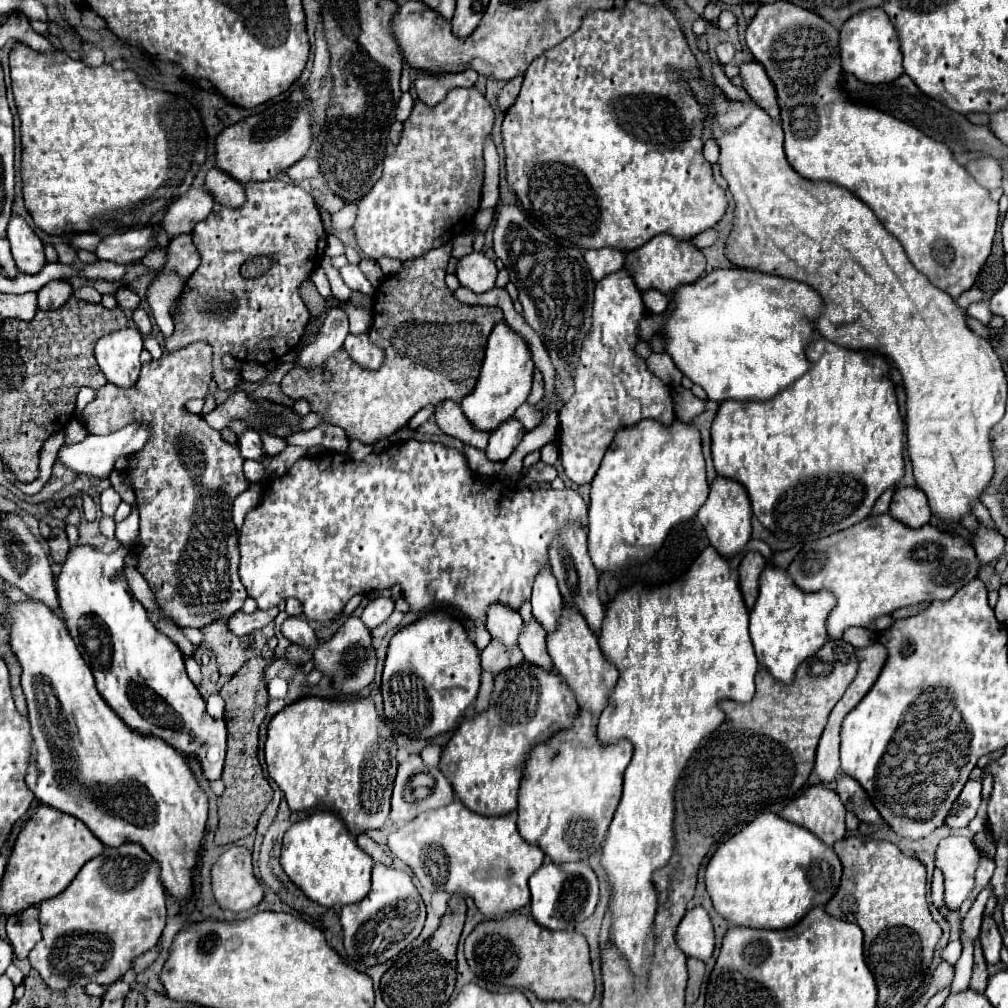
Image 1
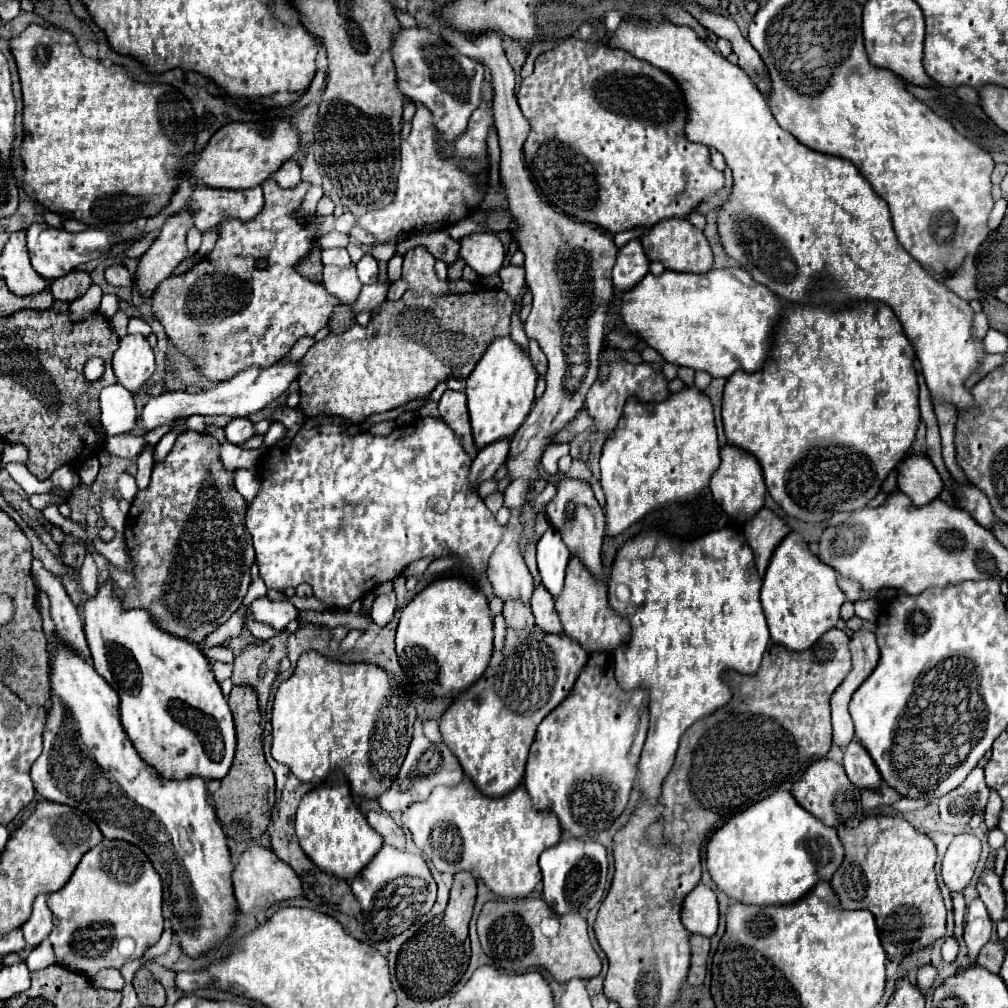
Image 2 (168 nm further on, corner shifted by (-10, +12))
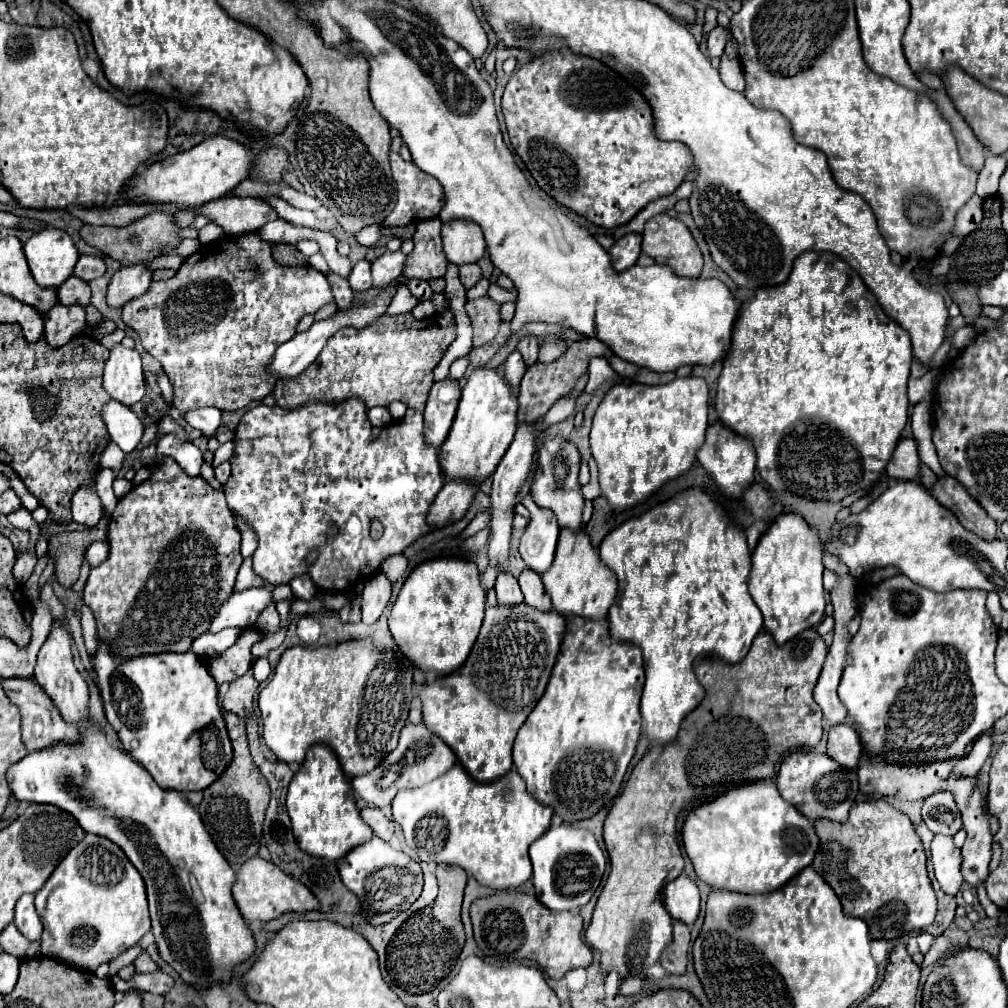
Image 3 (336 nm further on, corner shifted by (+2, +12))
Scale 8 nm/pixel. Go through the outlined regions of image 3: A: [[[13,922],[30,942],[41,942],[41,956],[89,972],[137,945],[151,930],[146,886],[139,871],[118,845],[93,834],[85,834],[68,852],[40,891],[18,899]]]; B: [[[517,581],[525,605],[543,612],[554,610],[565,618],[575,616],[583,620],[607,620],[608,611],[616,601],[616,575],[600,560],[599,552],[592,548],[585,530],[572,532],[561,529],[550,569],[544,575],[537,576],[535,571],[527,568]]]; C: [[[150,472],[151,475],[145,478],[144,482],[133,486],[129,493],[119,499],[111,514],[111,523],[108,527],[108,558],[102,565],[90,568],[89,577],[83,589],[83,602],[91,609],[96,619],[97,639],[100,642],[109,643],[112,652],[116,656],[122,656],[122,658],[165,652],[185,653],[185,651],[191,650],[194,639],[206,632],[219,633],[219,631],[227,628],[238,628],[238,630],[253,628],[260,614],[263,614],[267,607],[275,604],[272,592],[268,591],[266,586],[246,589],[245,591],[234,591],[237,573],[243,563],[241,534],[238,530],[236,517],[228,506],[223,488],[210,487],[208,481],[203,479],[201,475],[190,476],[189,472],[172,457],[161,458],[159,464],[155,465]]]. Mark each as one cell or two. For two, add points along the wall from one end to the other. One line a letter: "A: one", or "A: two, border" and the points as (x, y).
A: two, border (35, 894), (34, 907), (42, 925), (41, 941)
B: two, border (541, 576), (541, 583), (549, 596), (552, 609)
C: two, border (234, 591), (211, 618), (208, 631)

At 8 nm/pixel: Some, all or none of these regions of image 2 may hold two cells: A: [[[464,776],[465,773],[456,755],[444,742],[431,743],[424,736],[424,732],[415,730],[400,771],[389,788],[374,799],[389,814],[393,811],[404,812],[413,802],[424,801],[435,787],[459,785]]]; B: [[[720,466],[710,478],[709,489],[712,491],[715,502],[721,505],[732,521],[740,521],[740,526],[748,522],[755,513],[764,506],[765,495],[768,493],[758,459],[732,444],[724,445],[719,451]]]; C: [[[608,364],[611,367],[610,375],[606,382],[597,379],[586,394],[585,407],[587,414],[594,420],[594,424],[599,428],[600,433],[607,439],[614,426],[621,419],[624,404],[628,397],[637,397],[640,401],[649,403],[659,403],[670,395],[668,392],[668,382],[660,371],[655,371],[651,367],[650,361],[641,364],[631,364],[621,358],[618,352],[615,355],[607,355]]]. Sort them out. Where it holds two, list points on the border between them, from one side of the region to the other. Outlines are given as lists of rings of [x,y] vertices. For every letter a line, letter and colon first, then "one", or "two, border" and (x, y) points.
A: one
B: one
C: one

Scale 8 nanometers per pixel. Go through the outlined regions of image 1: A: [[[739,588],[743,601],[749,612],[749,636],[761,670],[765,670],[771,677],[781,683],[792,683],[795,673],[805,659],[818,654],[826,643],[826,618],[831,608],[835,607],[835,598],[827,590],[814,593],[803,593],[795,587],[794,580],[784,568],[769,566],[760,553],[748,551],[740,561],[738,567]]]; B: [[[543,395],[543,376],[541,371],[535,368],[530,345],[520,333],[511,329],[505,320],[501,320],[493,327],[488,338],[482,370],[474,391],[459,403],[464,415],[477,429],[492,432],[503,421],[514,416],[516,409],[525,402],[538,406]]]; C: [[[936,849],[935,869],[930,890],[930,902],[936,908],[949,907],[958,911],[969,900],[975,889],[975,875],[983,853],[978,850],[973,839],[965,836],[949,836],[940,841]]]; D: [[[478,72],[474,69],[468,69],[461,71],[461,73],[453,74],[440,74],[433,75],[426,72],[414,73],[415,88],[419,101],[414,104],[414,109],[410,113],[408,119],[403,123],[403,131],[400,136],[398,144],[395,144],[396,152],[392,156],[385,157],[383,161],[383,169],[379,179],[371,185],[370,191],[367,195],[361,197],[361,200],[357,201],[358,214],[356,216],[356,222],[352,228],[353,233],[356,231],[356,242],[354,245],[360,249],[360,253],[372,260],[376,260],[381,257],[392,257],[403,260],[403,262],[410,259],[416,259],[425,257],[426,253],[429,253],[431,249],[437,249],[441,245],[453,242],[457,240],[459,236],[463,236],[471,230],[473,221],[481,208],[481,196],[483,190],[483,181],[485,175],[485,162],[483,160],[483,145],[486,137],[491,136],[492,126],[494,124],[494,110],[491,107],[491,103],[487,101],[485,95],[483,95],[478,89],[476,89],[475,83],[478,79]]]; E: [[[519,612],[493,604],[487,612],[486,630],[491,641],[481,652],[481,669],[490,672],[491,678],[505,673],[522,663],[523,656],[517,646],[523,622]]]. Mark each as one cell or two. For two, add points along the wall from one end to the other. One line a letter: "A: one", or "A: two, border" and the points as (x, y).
A: two, border (767, 564), (759, 576), (758, 593), (755, 603), (748, 611)
B: two, border (534, 367), (532, 384), (525, 398), (526, 401)
C: two, border (936, 866), (943, 876), (943, 902), (945, 904)
D: two, border (473, 87), (454, 87), (442, 100), (432, 106), (425, 104), (421, 100), (419, 101)
E: two, border (491, 640), (496, 639), (508, 650), (517, 646)

